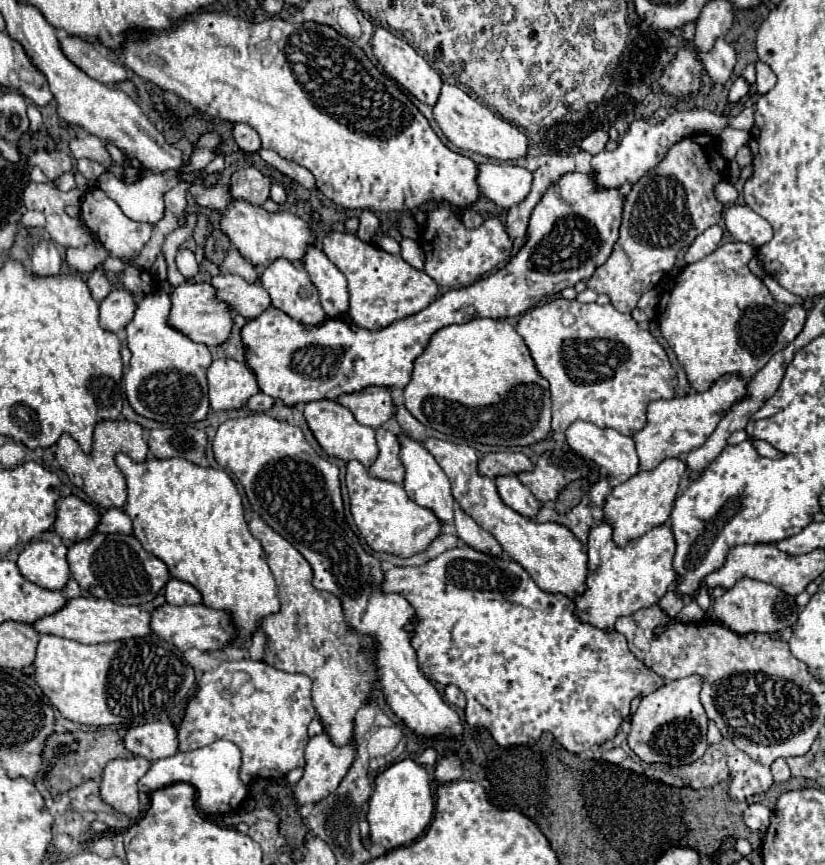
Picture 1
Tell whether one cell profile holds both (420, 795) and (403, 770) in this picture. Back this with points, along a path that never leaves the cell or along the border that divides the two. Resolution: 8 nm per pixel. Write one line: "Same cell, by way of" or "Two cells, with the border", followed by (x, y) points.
Same cell, by way of (423, 794)

